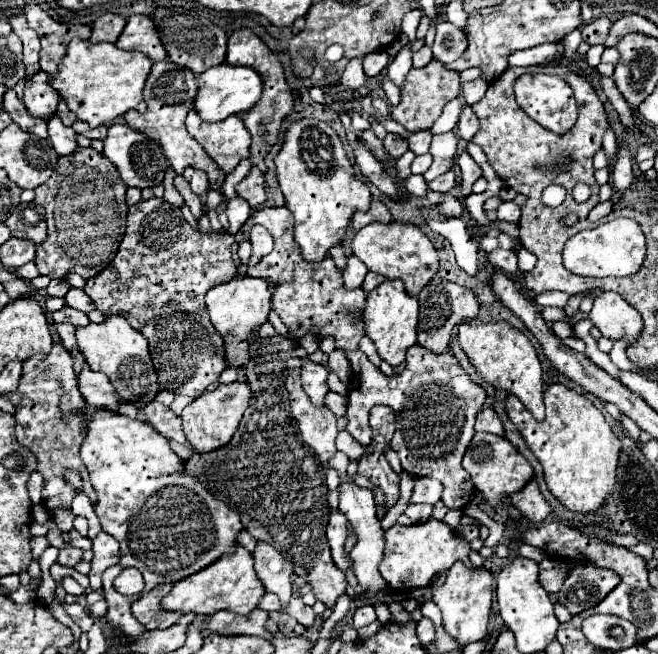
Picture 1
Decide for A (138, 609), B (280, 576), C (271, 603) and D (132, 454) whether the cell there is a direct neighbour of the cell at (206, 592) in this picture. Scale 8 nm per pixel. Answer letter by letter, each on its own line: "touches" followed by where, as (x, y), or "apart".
A: touches (162, 598)
B: touches (256, 573)
C: touches (260, 599)
D: touches (206, 566)

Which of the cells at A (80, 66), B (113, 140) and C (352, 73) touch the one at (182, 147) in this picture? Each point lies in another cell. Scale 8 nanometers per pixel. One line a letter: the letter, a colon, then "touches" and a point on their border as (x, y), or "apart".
A: touches (142, 94)
B: touches (152, 140)
C: apart

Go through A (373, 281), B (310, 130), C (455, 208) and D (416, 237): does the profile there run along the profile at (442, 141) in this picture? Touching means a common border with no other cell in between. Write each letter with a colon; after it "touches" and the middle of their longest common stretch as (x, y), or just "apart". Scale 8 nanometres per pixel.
A: apart
B: apart
C: apart
D: apart

